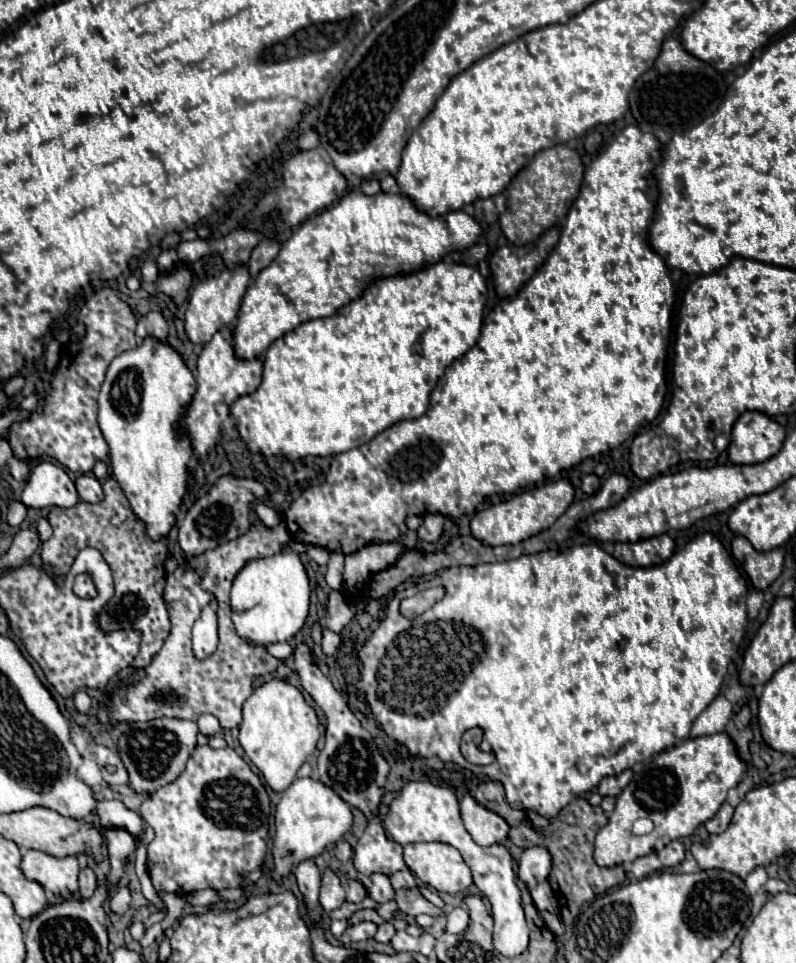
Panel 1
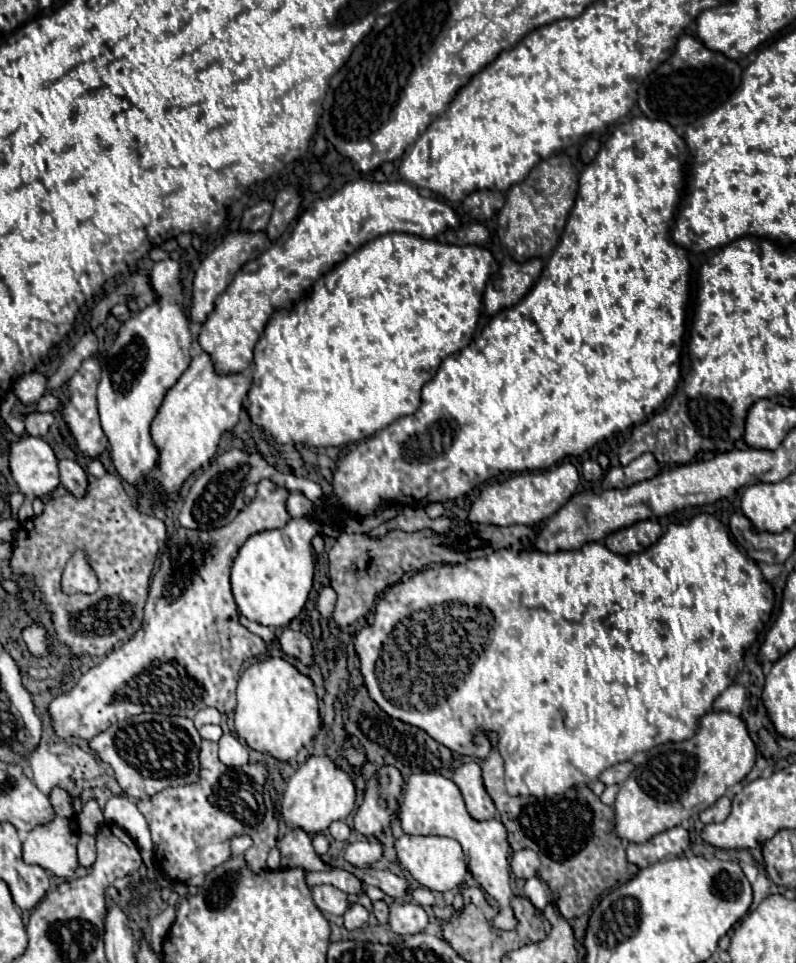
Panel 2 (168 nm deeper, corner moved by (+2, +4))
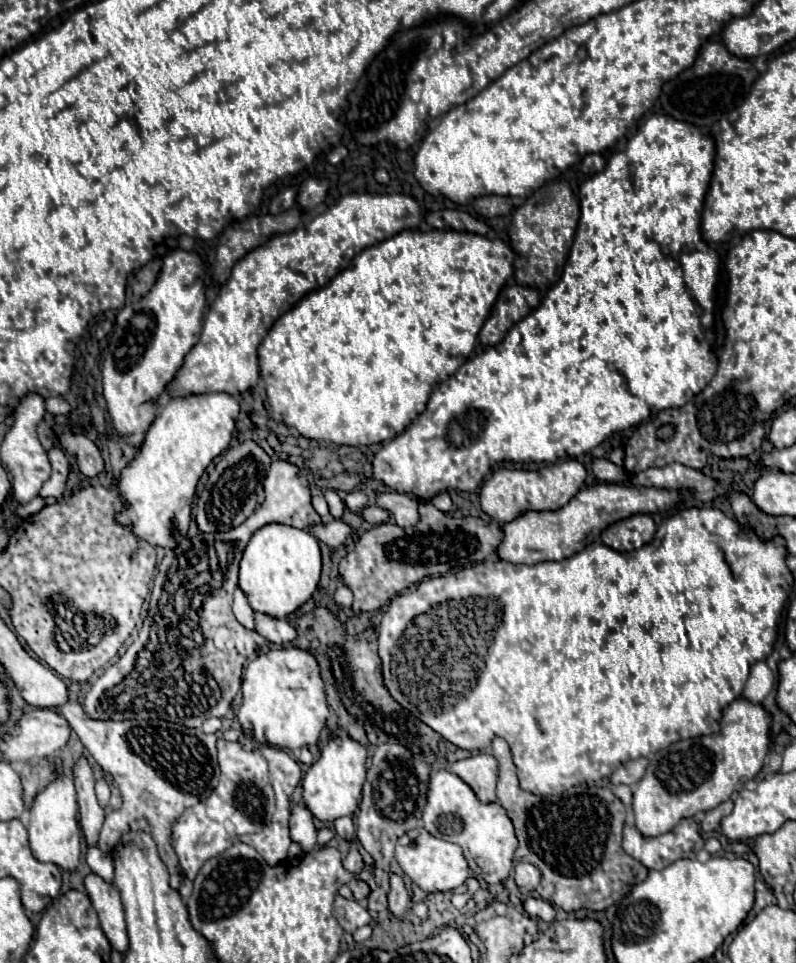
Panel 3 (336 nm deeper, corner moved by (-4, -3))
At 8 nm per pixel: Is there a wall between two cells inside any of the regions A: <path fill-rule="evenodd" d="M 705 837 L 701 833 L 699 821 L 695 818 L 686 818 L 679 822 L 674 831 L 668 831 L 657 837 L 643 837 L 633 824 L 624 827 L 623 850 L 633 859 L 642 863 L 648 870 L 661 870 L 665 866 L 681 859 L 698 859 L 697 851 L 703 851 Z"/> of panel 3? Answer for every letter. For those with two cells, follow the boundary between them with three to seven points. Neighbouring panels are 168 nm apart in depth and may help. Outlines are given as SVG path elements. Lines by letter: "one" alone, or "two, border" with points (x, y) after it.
A: one

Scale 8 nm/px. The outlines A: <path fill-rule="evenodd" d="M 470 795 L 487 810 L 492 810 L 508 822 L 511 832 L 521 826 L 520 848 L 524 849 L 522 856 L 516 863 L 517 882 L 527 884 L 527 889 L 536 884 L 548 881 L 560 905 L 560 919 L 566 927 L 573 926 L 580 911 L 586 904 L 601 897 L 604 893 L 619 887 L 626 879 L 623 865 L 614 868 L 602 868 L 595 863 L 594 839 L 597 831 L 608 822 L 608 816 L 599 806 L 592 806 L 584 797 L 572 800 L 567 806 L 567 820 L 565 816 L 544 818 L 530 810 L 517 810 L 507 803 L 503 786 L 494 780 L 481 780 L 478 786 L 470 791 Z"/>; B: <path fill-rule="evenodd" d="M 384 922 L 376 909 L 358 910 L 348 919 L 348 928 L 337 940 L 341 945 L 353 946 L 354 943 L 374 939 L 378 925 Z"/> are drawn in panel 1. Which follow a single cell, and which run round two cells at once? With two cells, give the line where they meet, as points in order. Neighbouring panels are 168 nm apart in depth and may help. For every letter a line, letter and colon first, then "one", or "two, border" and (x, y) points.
A: two, border (524, 849), (538, 844), (549, 852), (552, 863), (548, 880)
B: two, border (377, 925), (372, 921), (363, 920), (348, 927)

